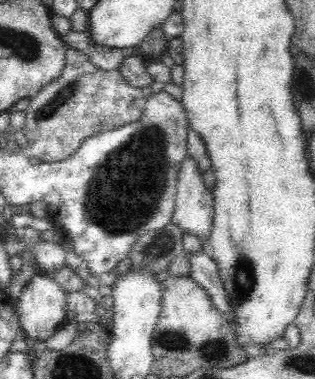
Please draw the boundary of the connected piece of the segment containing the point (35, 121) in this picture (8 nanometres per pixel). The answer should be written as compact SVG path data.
M71 48L62 75L38 92L30 99L21 131L27 138L27 156L42 163L65 159L79 149L84 139L139 120L147 101L141 88L131 86L118 70L99 70L87 55Z

